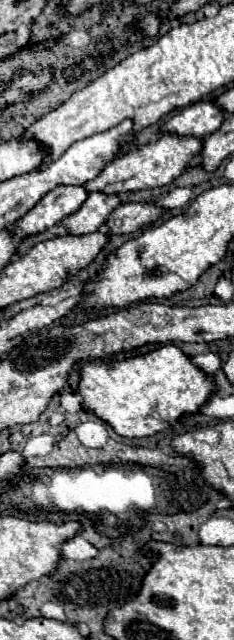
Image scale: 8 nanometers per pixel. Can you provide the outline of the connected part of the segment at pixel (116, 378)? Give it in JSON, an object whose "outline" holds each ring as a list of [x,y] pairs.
{"outline":[[[166,344],[130,358],[86,362],[80,370],[76,392],[82,396],[82,406],[110,424],[116,434],[124,438],[142,438],[164,430],[182,414],[198,412],[212,396],[214,382],[196,368],[178,346]]]}

